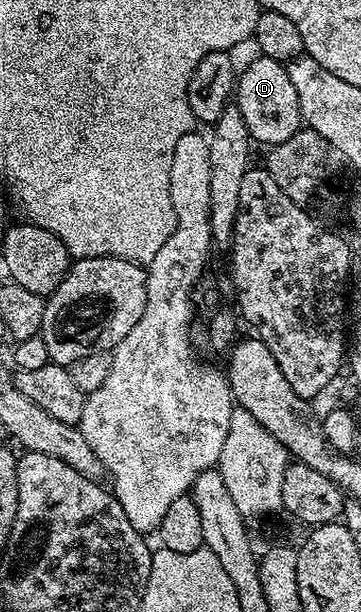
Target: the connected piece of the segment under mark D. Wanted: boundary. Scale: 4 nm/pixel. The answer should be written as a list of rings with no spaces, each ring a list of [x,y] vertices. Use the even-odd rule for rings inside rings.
[[[256,55],[245,69],[243,66],[239,70],[234,90],[234,104],[242,111],[242,119],[246,119],[246,127],[253,142],[260,144],[261,141],[264,147],[286,143],[290,135],[302,128],[298,91],[294,91],[294,86],[290,83],[285,62]]]

